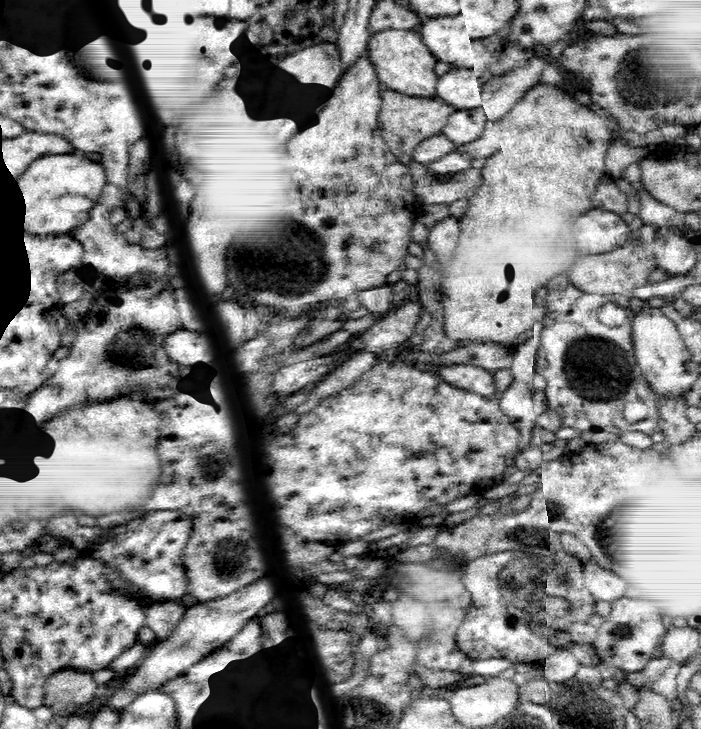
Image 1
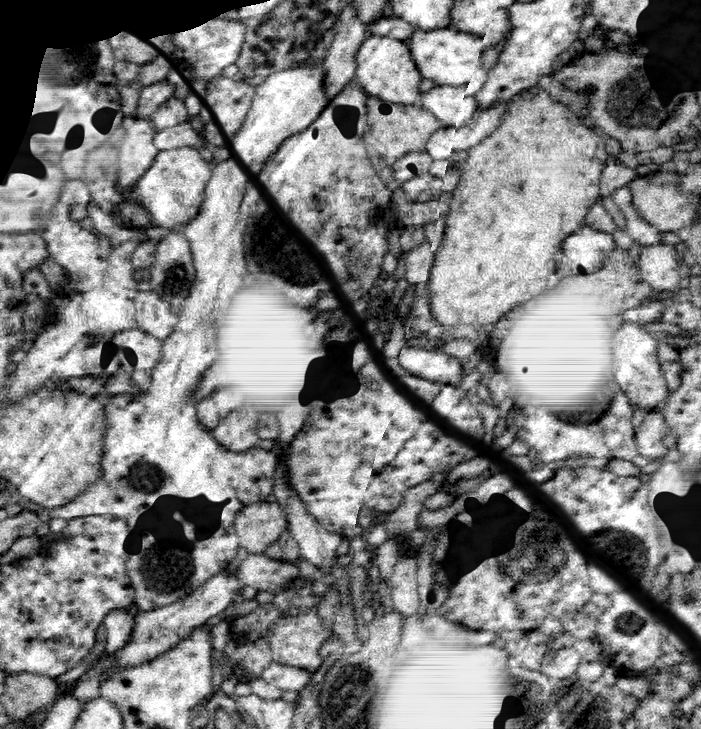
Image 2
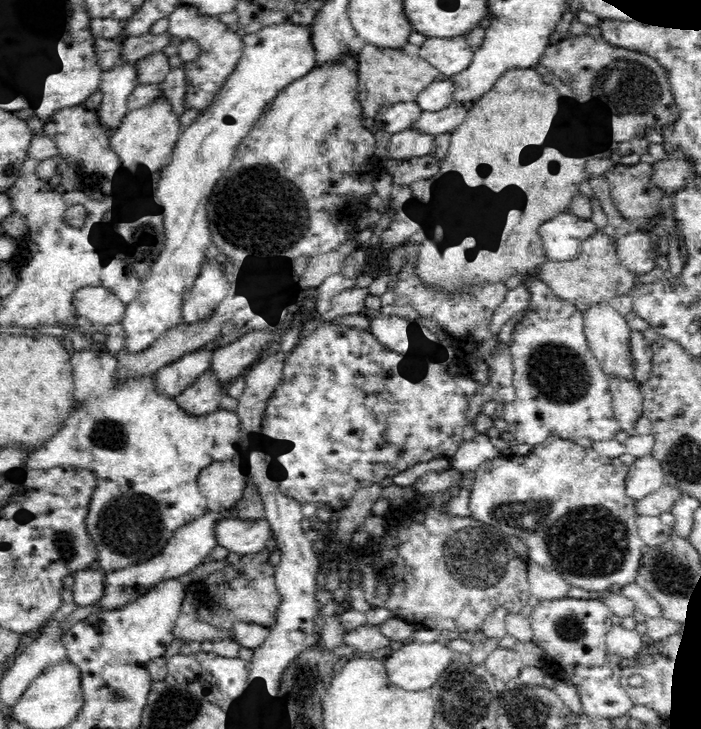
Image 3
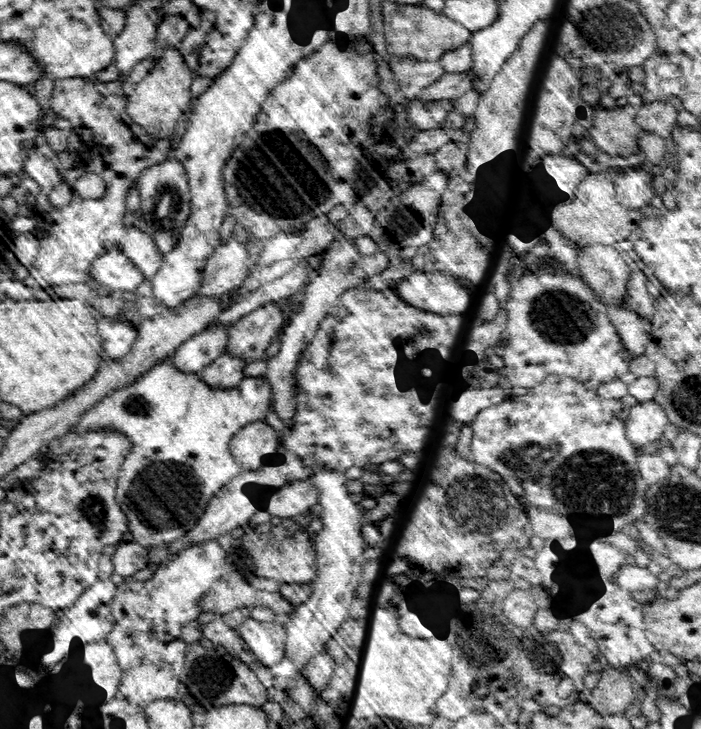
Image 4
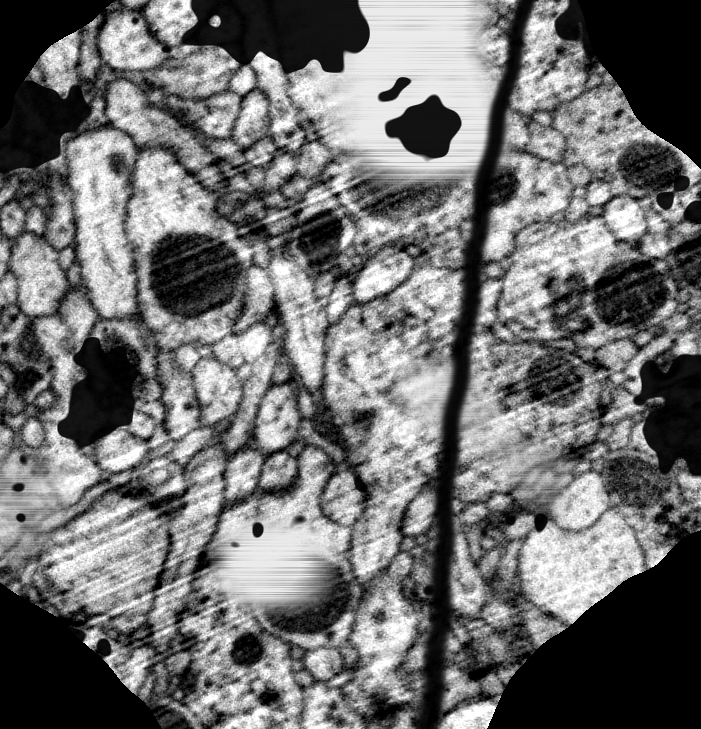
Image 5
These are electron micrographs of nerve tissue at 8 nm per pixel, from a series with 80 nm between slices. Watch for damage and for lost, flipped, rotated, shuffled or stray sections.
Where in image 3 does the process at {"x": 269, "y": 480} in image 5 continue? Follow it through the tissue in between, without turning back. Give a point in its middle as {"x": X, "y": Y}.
{"x": 205, "y": 397}

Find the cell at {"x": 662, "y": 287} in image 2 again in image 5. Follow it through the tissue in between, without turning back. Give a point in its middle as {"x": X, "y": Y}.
{"x": 494, "y": 45}

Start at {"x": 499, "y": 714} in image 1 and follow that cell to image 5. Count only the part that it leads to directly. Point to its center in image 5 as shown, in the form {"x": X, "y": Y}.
{"x": 582, "y": 502}

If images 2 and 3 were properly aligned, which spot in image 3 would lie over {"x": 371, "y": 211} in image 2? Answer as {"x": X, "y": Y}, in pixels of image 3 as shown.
{"x": 366, "y": 159}

